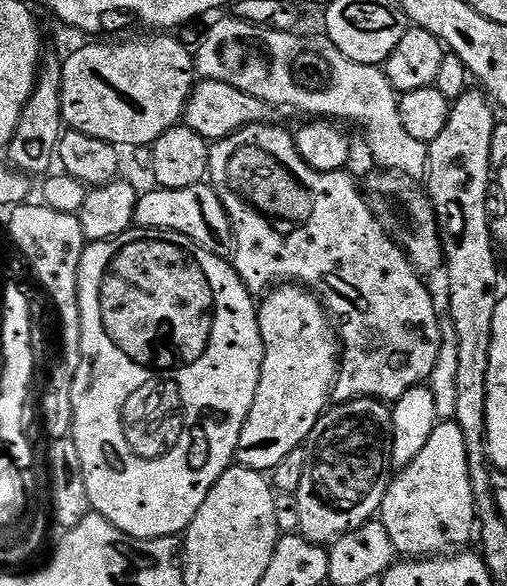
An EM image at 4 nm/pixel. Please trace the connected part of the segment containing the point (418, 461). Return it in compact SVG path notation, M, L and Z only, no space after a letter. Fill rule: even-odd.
M444 420L432 430L424 450L391 479L380 509L382 525L392 538L395 553L406 558L433 558L461 549L476 532L468 446L455 420Z

